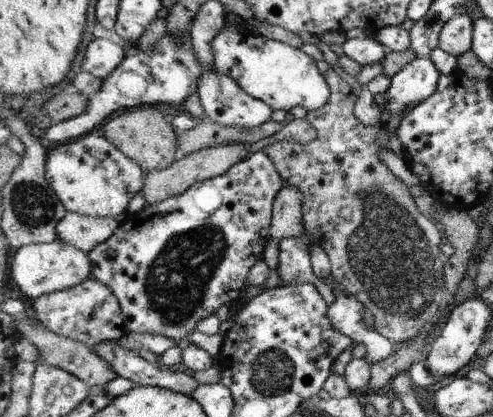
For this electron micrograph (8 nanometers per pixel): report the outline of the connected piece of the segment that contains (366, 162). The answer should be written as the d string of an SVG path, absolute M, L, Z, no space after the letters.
M331 67L324 77L331 92L329 101L316 110L308 111L305 116L316 130L316 139L307 145L302 142L274 142L263 151L276 164L285 184L300 190L305 230L312 241L328 254L334 280L372 312L375 330L395 346L421 339L438 322L438 316L446 307L442 305L446 302L446 298L442 298L442 290L446 290L445 263L442 260L446 232L440 222L432 222L418 214L406 184L380 162L381 144L389 140L384 124L382 130L366 130L363 124L360 126L354 116L356 96L352 94L350 84Z

